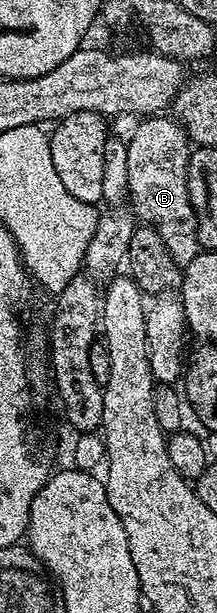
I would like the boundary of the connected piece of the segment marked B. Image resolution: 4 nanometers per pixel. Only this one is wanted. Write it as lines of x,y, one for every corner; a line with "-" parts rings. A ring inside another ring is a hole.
146,117
134,127
130,139
125,140
128,159
128,203
135,216
143,224
152,226
160,233
160,241
168,249
172,261
186,268
198,256
196,213
188,197
188,165
192,140
173,118

